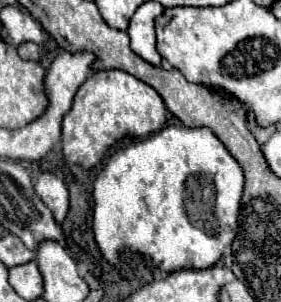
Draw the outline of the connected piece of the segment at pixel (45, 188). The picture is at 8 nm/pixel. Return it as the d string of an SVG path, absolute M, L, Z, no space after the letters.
M41 173L35 183L35 191L41 197L41 201L49 207L55 221L61 225L69 211L69 191L63 179L59 179L53 173Z

